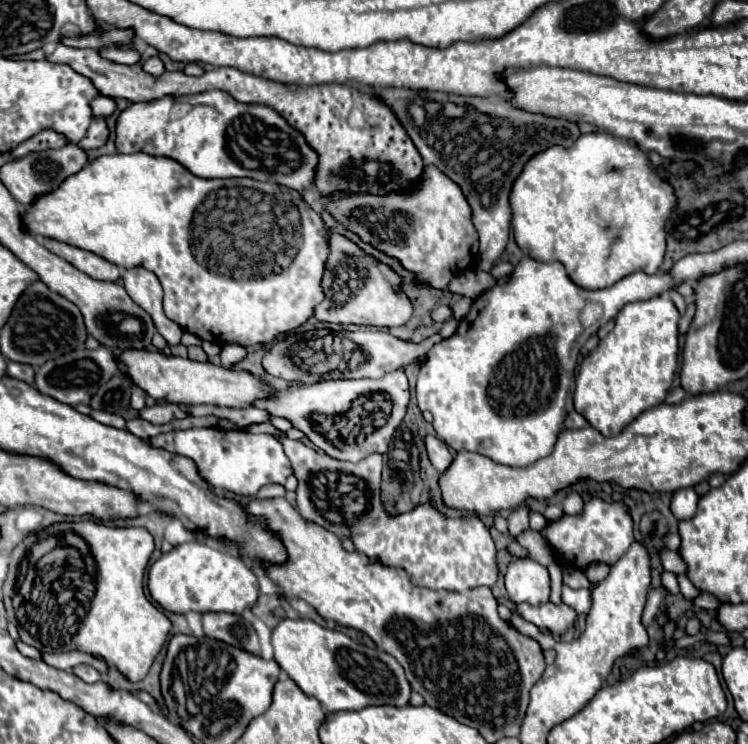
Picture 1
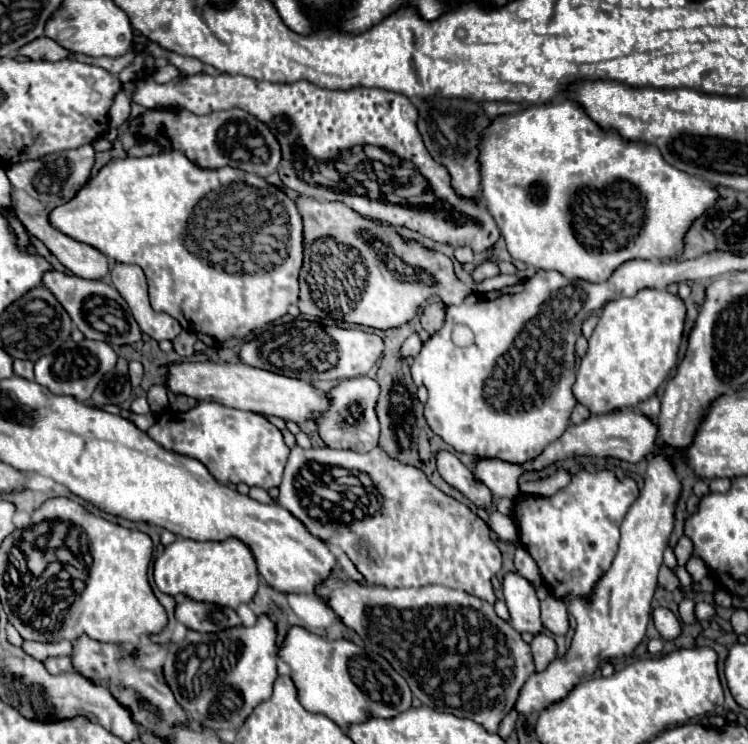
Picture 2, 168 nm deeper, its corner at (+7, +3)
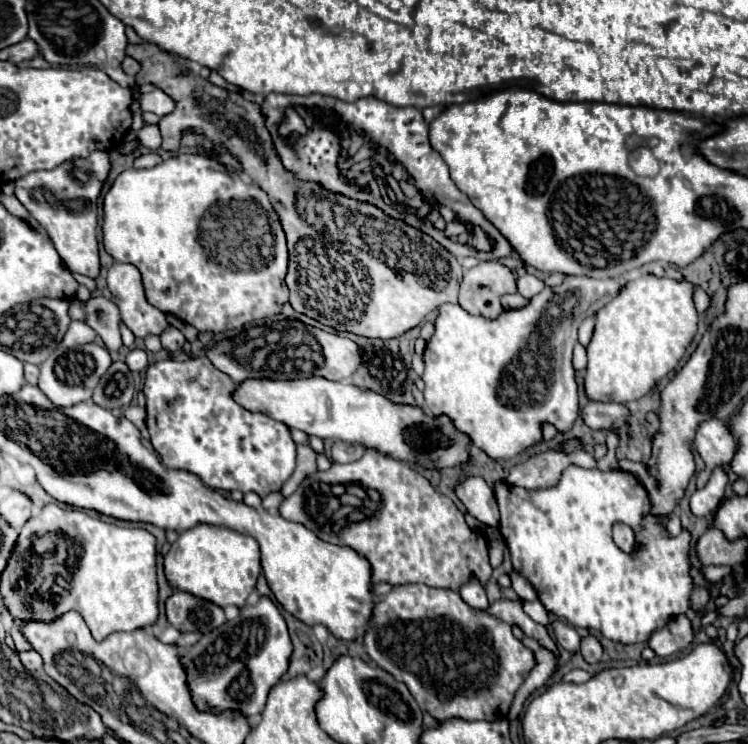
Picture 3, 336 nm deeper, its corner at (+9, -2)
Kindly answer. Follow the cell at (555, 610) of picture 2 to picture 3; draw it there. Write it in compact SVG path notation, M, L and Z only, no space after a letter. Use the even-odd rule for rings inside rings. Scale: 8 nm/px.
M557 621L557 623L553 625L553 629L555 629L557 645L561 645L563 649L567 649L567 651L571 651L571 653L577 653L577 651L579 651L581 637L579 637L579 633L577 633L571 625Z

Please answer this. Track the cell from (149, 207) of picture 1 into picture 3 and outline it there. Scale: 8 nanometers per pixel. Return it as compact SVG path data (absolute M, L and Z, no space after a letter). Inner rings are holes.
M177 155L177 157L171 157L171 159L151 167L151 169L127 169L115 179L113 187L105 195L103 215L105 215L103 245L105 245L107 253L115 261L133 263L141 271L145 295L147 295L147 301L153 307L157 307L163 313L171 313L171 315L179 317L183 323L193 325L197 331L221 333L221 331L227 331L227 329L243 327L245 323L255 323L263 317L271 317L271 315L281 313L283 303L287 303L287 299L289 299L289 291L287 291L287 285L285 285L287 263L289 263L287 241L285 241L285 233L283 233L283 227L279 223L279 217L277 217L277 213L273 211L273 207L267 199L267 193L261 191L259 187L251 185L251 183L245 183L237 173L221 169L221 165L215 159L207 159L207 157L201 157L201 155Z

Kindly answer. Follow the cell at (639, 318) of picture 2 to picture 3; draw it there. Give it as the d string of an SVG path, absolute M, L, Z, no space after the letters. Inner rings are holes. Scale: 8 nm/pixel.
M647 273L629 281L619 291L617 297L613 297L603 309L599 309L595 315L595 333L587 347L587 357L589 357L585 375L587 397L595 401L615 401L615 403L633 401L647 395L661 377L673 371L697 333L699 319L693 303L693 293L695 285L685 279L677 281Z

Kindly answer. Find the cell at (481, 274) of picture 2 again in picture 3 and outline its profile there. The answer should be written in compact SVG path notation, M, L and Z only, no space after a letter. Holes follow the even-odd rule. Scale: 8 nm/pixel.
M479 261L473 269L465 271L465 277L459 289L459 305L471 315L481 315L485 319L497 319L497 315L505 311L505 307L501 305L501 297L505 293L517 293L515 281L517 281L517 275L509 267L501 265L499 261Z

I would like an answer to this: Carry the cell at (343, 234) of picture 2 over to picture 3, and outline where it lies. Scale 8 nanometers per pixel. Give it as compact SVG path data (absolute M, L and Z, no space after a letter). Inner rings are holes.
M155 43L127 45L127 55L131 55L141 65L141 71L135 77L137 83L151 83L175 101L175 109L169 115L163 115L159 121L159 131L163 133L163 149L175 151L179 139L187 131L203 135L209 145L223 147L227 153L231 153L241 163L243 171L253 179L253 183L269 195L269 201L277 211L287 237L287 287L291 293L289 303L295 311L337 331L349 331L363 337L393 339L417 327L439 305L457 303L459 283L463 277L459 261L449 251L445 251L445 247L441 247L433 237L403 221L389 217L379 207L361 201L349 201L345 199L345 195L325 191L323 187L317 187L317 183L299 181L289 171L285 171L273 147L271 133L265 129L265 115L261 115L259 103L247 101L239 93L215 87L209 79L195 75L181 57L159 49ZM385 261L397 261L399 269L391 269Z

